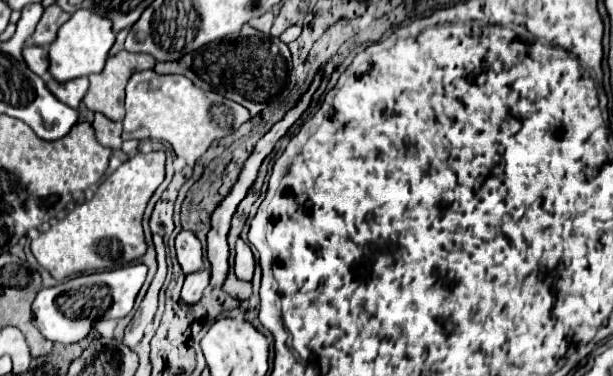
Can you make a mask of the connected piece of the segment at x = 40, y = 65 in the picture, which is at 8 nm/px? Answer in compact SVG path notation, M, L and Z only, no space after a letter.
M27 44L23 48L23 56L27 66L37 74L37 76L45 76L49 72L49 54L47 48L43 46L35 46L35 44Z

